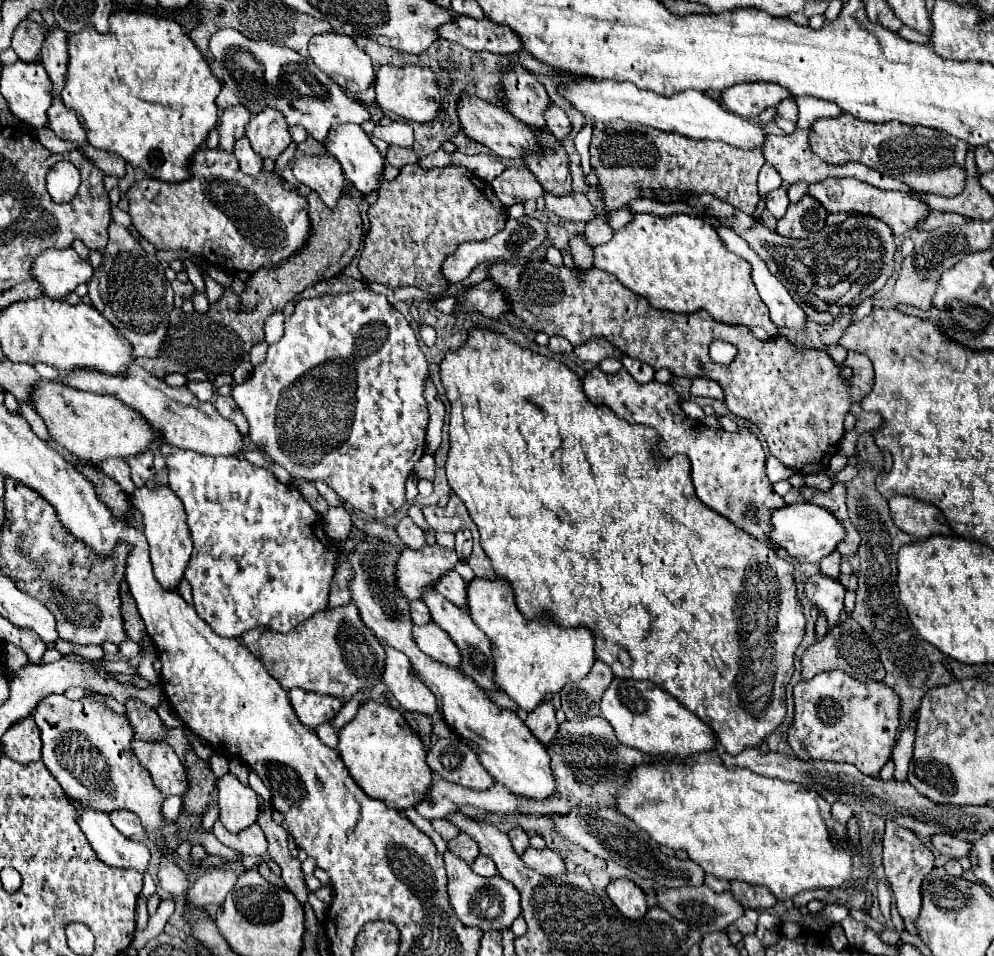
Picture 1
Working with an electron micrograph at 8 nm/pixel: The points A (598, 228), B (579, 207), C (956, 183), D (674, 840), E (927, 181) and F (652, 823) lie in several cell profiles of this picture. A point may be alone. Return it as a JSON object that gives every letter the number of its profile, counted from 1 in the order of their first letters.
{"A":1,"B":2,"C":3,"D":4,"E":3,"F":4}

